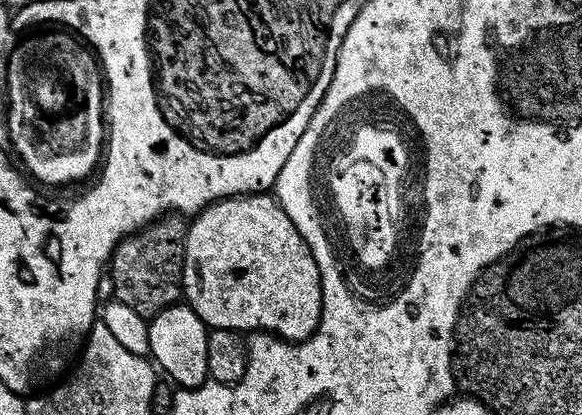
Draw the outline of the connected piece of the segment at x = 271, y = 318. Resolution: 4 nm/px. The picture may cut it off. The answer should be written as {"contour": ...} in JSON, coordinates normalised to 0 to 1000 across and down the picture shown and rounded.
{"contour":[[[426,467],[423,472],[392,472],[387,482],[371,482],[368,492],[356,494],[323,537],[321,581],[314,595],[314,708],[313,720],[345,766],[357,793],[392,790],[412,805],[433,800],[462,800],[479,812],[481,819],[512,824],[531,817],[545,795],[555,764],[555,701],[552,699],[552,660],[524,573],[497,535],[497,516],[479,494],[478,482],[466,467]]]}

